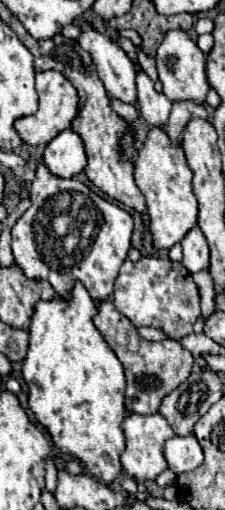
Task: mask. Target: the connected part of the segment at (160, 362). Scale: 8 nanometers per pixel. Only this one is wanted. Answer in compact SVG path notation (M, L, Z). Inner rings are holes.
M111 300L99 304L93 322L125 368L125 380L127 380L125 408L135 414L155 414L159 410L159 402L171 390L175 390L175 386L185 382L187 376L191 374L191 366L193 366L191 352L183 348L177 340L149 342L141 338L137 334L137 328L131 324L131 320L125 318Z

